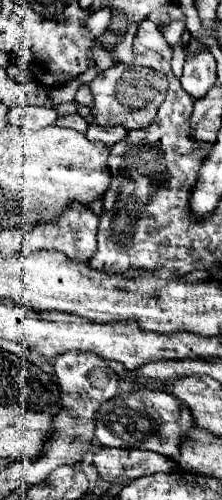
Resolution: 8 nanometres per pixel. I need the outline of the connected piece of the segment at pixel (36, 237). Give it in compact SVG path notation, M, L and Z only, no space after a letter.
M69 202L63 214L59 214L51 222L35 224L35 228L27 234L23 242L21 254L31 254L35 250L53 248L53 250L67 254L69 258L75 258L77 262L87 262L87 258L93 258L93 254L97 252L97 226L99 226L99 216L89 206L83 206L81 202Z

